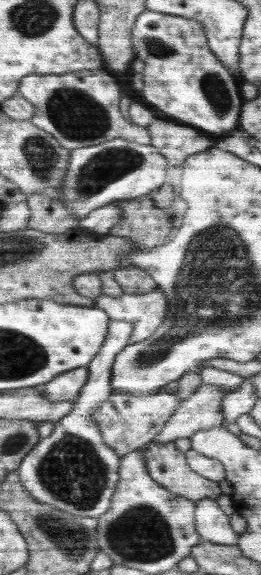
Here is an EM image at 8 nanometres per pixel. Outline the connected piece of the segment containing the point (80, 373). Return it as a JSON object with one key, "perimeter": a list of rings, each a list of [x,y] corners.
{"perimeter":[[[80,367],[58,375],[52,382],[36,388],[40,388],[49,401],[72,401],[78,398],[79,391],[87,384],[89,376],[87,367]]]}

